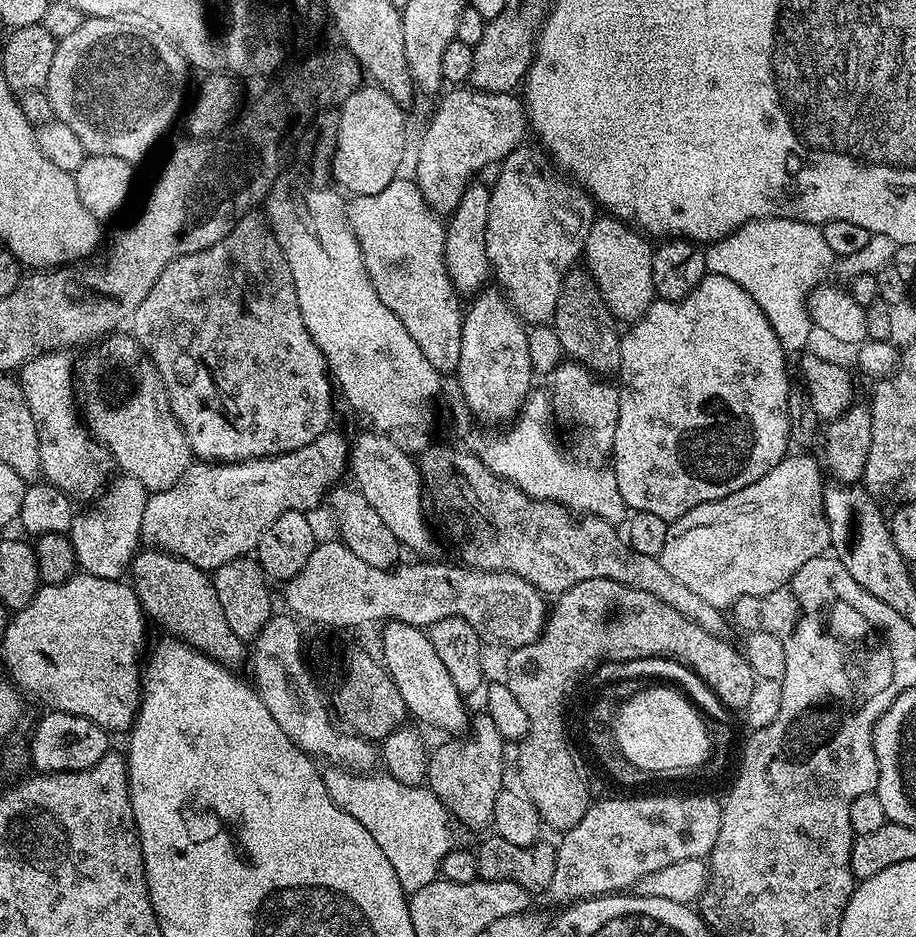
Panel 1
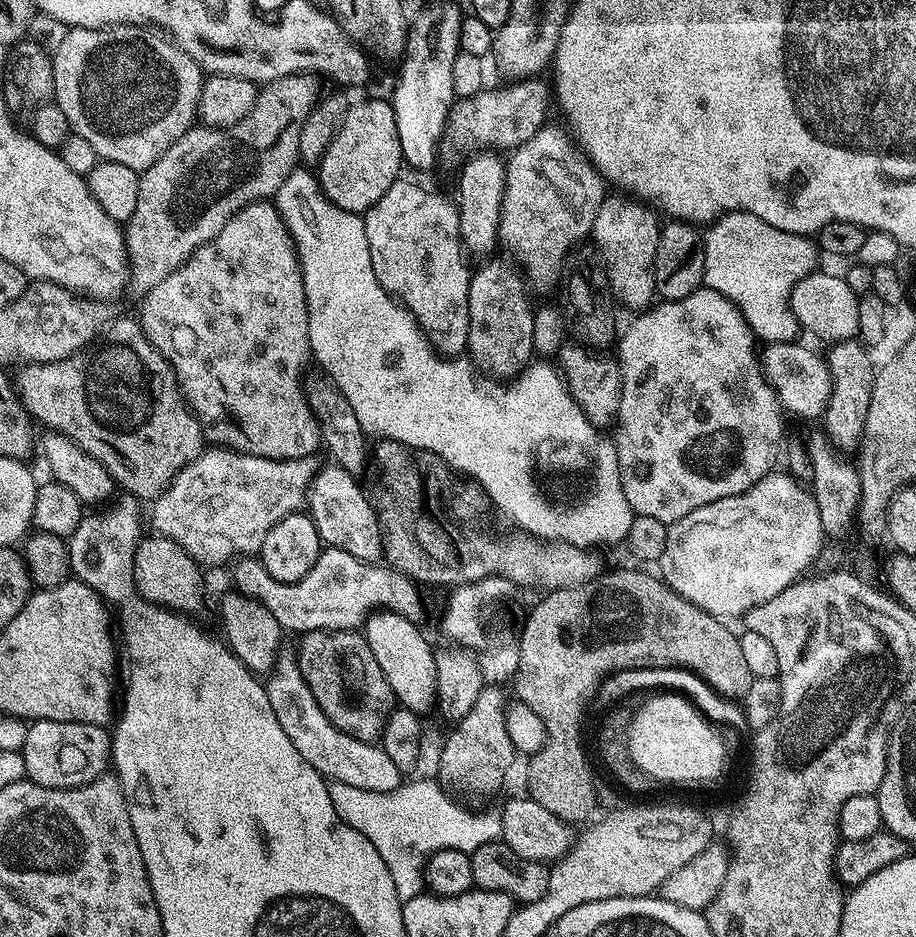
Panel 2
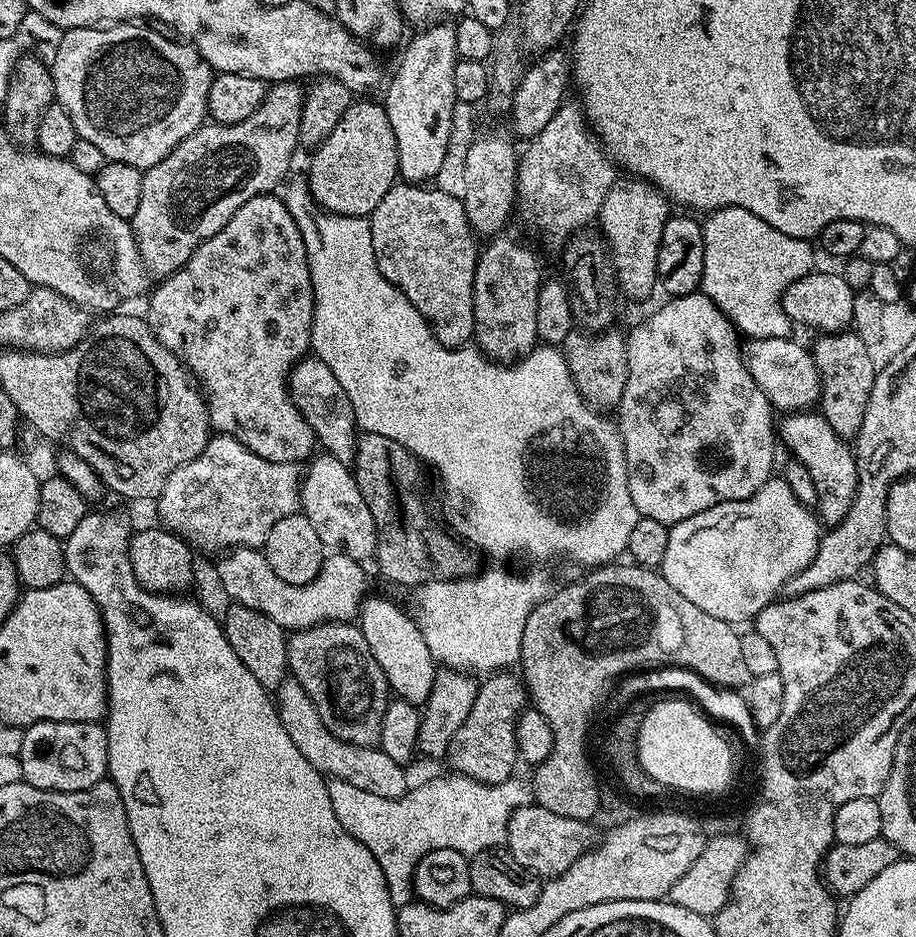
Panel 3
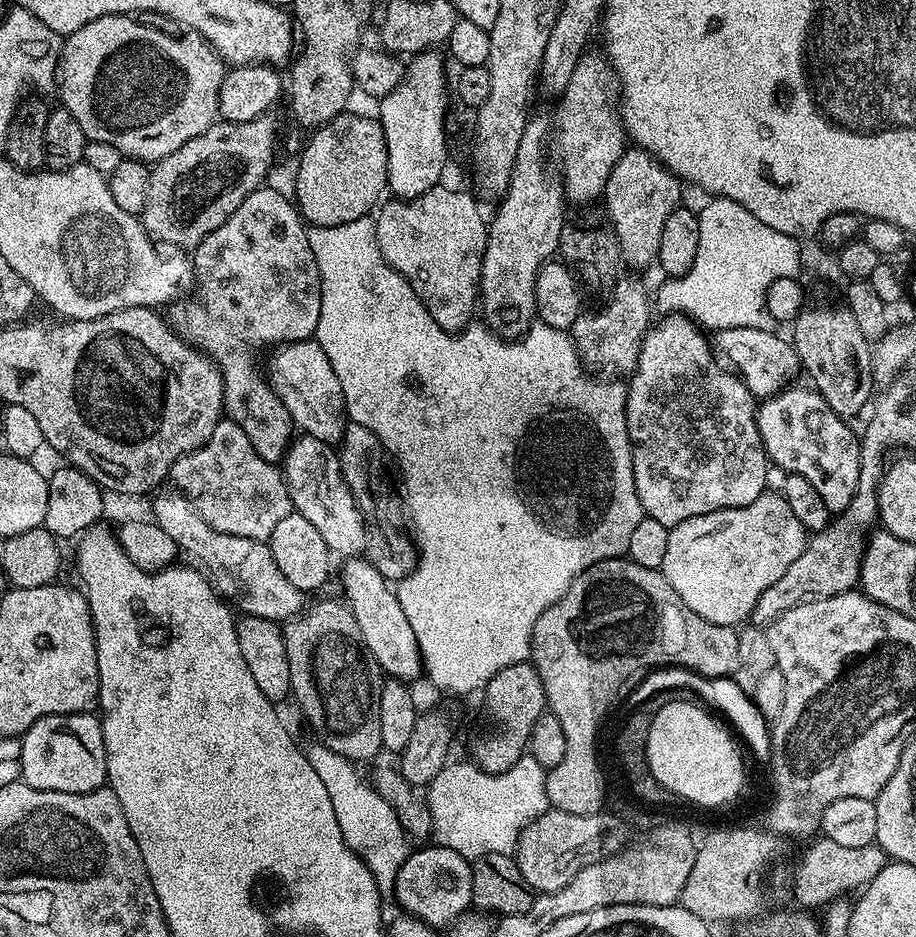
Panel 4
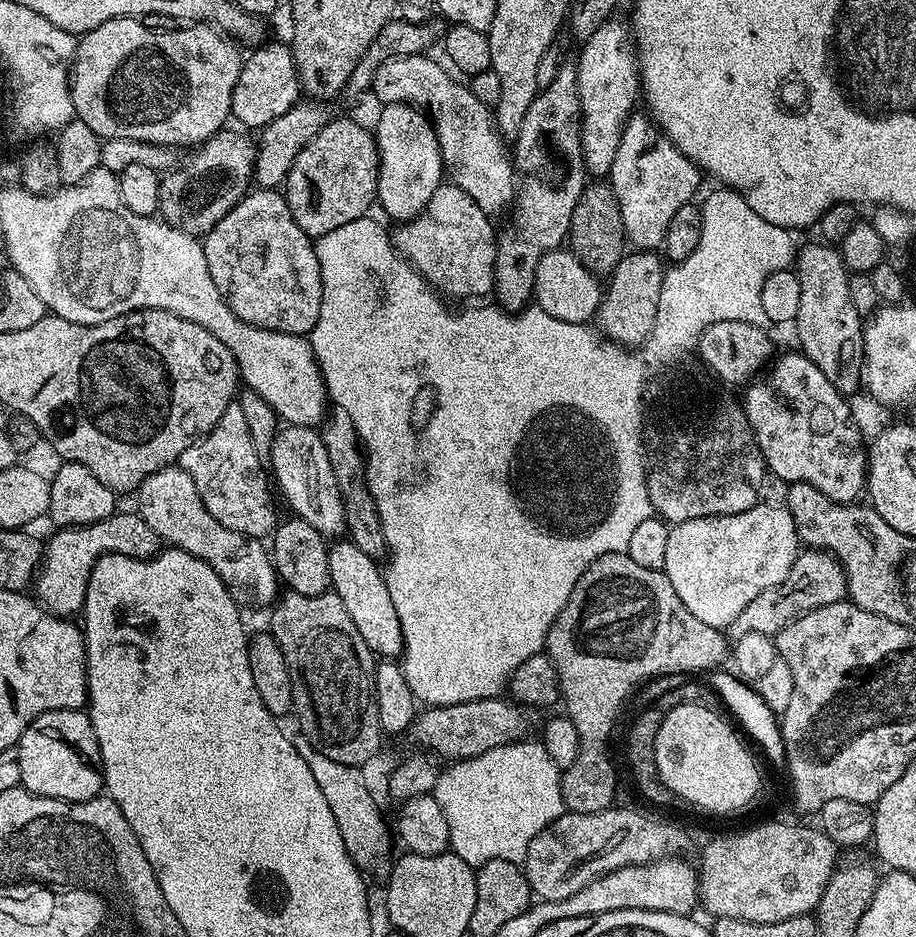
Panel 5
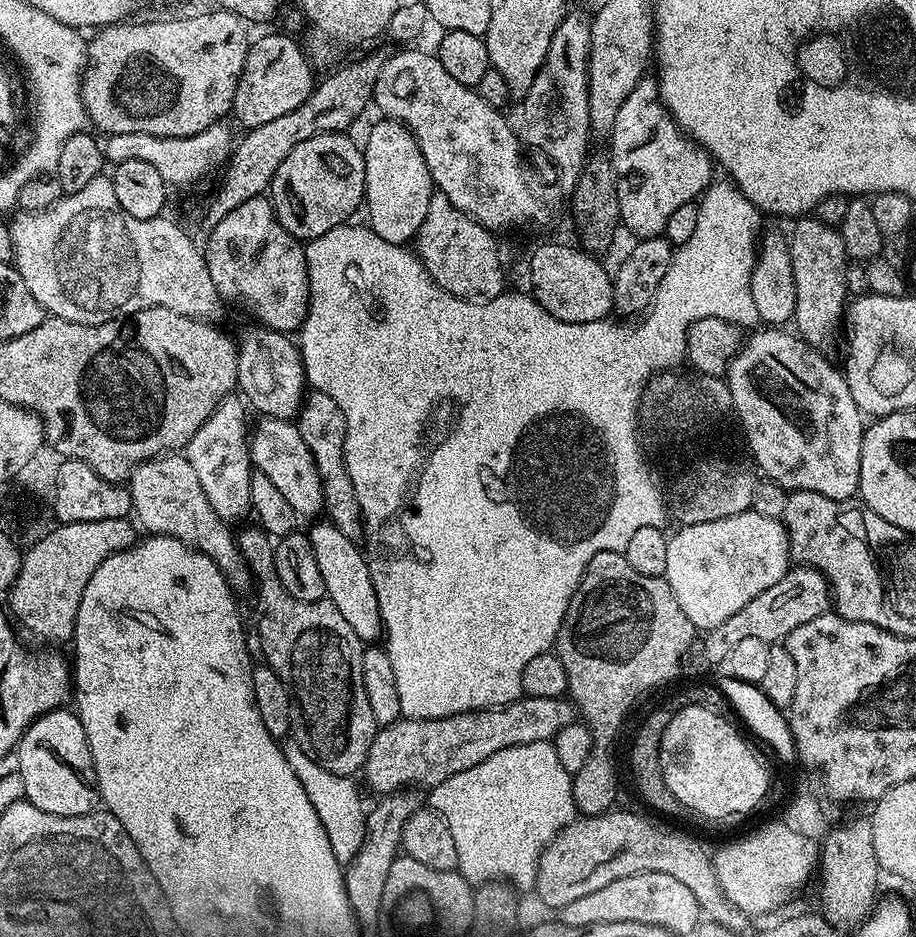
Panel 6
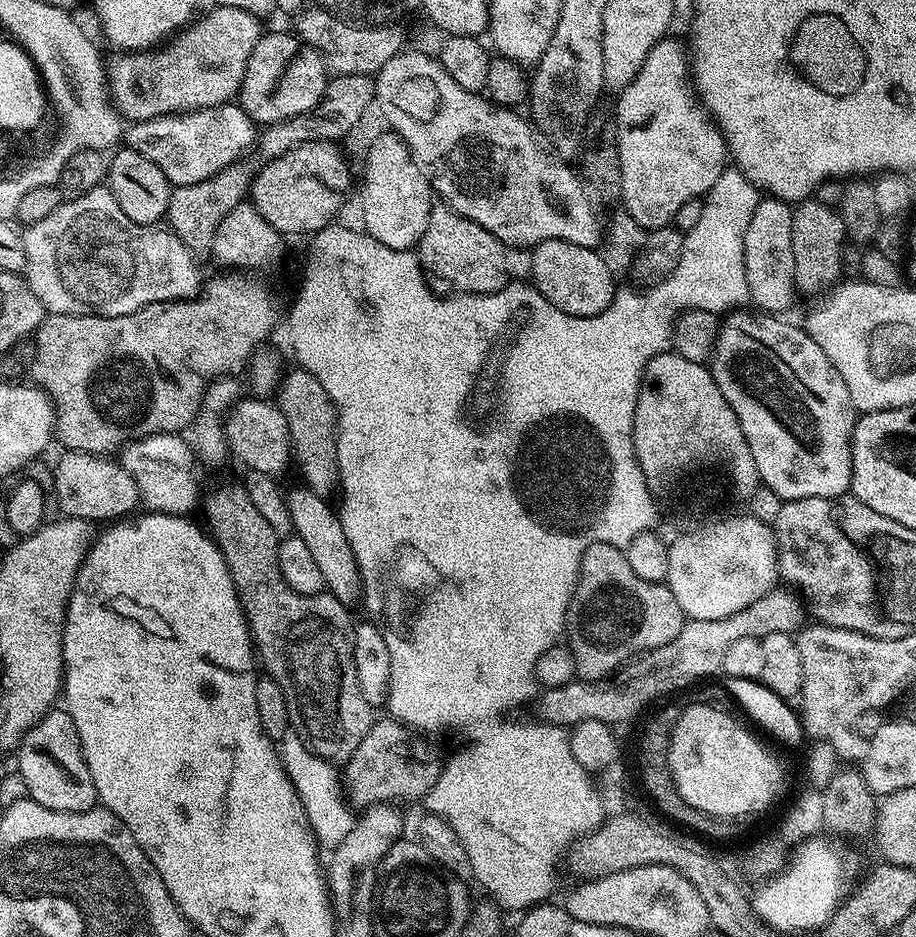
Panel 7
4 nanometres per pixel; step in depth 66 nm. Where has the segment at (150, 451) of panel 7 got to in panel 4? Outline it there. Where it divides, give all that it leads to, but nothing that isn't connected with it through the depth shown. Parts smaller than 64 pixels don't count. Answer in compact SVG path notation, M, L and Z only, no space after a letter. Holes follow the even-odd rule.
M161 491L155 497L157 500L152 504L151 519L162 526L170 538L174 538L181 553L189 552L197 560L197 565L204 564L200 566L210 577L212 587L225 601L231 602L237 609L240 607L239 611L243 615L277 622L287 622L301 612L306 604L305 593L300 592L298 586L293 586L282 570L278 570L278 562L274 562L274 554L268 552L265 541L238 538L234 534L222 534L222 530L214 530L206 518L196 513L192 501L183 492L171 491Z

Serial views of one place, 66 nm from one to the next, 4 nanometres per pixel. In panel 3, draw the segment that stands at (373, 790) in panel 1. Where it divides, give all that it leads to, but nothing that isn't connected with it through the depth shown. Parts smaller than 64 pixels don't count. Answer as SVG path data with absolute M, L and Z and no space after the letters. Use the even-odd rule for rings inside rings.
M448 774L448 777L440 776L437 780L428 780L425 784L409 787L404 795L399 796L396 800L390 798L378 798L378 794L370 794L370 790L358 790L358 786L352 786L346 780L328 780L328 793L330 794L330 806L334 810L334 814L338 818L338 822L342 822L342 826L354 838L358 838L358 842L362 842L366 846L366 850L370 850L370 854L374 854L374 858L378 858L378 866L382 866L382 874L386 878L386 886L390 890L390 898L392 903L399 906L409 903L410 897L413 895L412 890L412 871L416 869L417 862L426 854L430 854L434 850L458 850L462 855L471 858L475 852L481 852L487 848L495 848L503 845L508 839L508 820L512 817L512 812L516 808L521 808L523 804L529 803L530 788L527 783L524 784L519 778L503 780L501 784L483 784L477 780L471 780L459 774Z

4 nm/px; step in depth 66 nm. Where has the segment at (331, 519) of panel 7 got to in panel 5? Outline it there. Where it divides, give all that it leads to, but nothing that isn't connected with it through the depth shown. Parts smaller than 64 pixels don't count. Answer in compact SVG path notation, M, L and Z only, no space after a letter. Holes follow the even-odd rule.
M348 538L337 539L329 547L328 562L330 564L330 578L332 579L331 591L336 592L338 598L342 598L342 606L346 606L346 614L350 614L350 622L354 622L358 634L362 634L362 642L366 642L368 649L377 657L399 657L404 651L404 635L402 634L402 626L398 622L398 614L394 611L394 604L390 602L390 592L386 590L381 565L376 565L379 563L370 554L362 554L362 550L358 550L358 546Z

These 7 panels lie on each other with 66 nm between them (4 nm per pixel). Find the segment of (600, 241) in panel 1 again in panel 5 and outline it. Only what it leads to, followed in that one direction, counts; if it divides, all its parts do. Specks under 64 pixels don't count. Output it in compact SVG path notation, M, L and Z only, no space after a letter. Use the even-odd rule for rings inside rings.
M647 115L629 116L610 173L610 183L622 214L627 243L636 250L659 249L666 238L670 218L682 206L693 203L692 195L700 188L700 176L701 169L671 144Z

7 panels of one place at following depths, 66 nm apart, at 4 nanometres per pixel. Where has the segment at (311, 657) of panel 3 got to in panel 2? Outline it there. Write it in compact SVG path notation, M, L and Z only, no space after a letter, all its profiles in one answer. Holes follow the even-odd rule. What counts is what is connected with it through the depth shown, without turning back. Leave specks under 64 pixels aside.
M349 630L305 632L299 640L300 673L306 678L306 686L310 686L310 694L318 698L318 706L322 706L326 718L330 718L340 732L350 734L350 738L358 738L367 744L379 741L397 702L367 638L359 631Z

